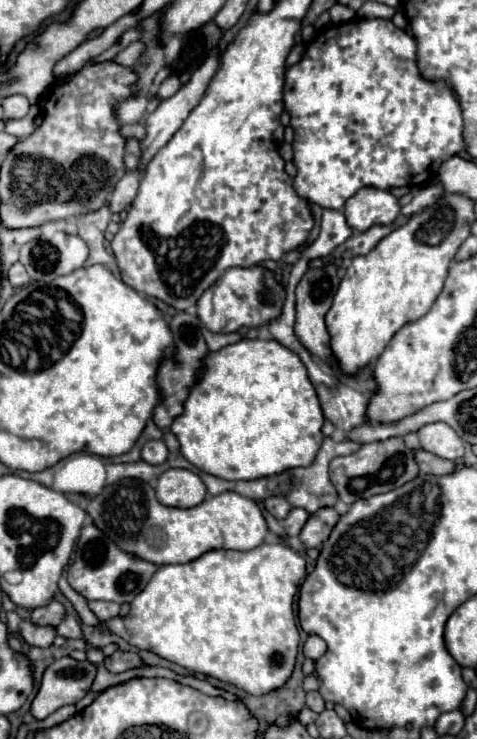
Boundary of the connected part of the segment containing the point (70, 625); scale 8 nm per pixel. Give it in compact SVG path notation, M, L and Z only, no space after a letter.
M70 602L69 615L71 615L71 618L64 618L63 621L57 626L57 635L62 637L64 636L64 638L67 639L84 638L80 622Z

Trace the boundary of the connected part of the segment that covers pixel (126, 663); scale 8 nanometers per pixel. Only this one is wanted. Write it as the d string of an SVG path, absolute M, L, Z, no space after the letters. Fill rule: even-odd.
M115 650L111 656L105 658L105 666L111 674L119 674L119 672L125 672L129 668L135 668L135 666L141 666L141 660L137 654L133 652L121 652L121 650Z

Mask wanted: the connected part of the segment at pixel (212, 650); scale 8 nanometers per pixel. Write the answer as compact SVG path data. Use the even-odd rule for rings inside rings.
M263 542L261 546L249 550L249 552L237 552L237 550L209 550L205 552L203 556L199 556L197 560L193 562L187 562L187 564L175 564L175 566L159 566L157 572L153 574L153 580L149 580L149 584L145 586L145 592L141 592L141 596L135 596L133 602L131 602L131 612L121 618L113 618L109 620L105 626L117 634L119 638L123 638L125 642L129 642L131 646L135 648L141 648L141 650L149 650L149 652L155 652L159 654L161 658L169 660L169 662L175 662L179 666L183 666L185 670L189 672L195 672L195 674L207 674L211 678L217 678L217 680L223 680L223 682L229 682L253 696L261 696L261 694L267 694L271 690L277 690L281 688L291 672L293 672L293 666L295 666L295 656L297 656L297 648L299 648L299 632L297 632L297 626L295 626L295 618L293 618L293 600L299 592L299 580L305 576L305 560L301 554L297 554L293 548L289 548L287 544L283 542Z

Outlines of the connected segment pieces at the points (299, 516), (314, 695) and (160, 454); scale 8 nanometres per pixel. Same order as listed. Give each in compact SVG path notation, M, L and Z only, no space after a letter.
M291 508L289 516L283 520L283 528L289 536L297 536L301 532L301 528L305 526L309 514L303 508Z
M307 692L307 706L319 714L325 710L325 700L321 698L319 692Z
M149 440L141 448L141 458L149 464L163 464L169 456L169 448L165 446L163 440Z

